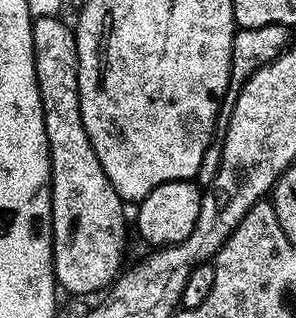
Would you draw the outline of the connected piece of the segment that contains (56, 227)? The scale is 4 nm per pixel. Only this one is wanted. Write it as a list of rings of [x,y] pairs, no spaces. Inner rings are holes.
[[[38,16],[32,21],[32,41],[34,42],[34,66],[38,78],[38,90],[42,98],[42,110],[46,122],[46,134],[48,135],[48,149],[52,159],[52,268],[56,271],[56,283],[61,289],[73,292],[76,296],[88,296],[91,292],[103,293],[111,285],[112,281],[120,275],[124,260],[124,208],[125,201],[120,199],[114,190],[112,183],[106,178],[102,170],[102,162],[98,162],[98,154],[90,146],[90,138],[84,129],[82,122],[82,110],[80,109],[80,87],[78,86],[78,58],[76,57],[76,34],[71,23],[67,24],[60,16]]]

